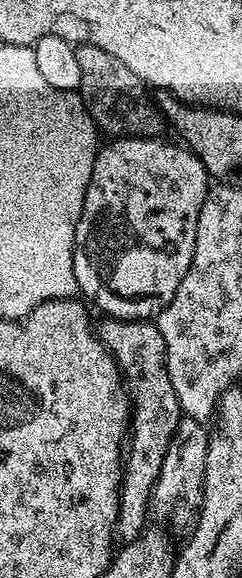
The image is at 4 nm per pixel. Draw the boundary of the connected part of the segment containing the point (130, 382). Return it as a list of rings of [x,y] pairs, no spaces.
[[[103,318],[100,324],[98,321],[97,335],[115,359],[129,397],[129,435],[122,459],[123,482],[119,485],[117,536],[123,544],[132,544],[148,523],[147,507],[152,507],[161,462],[165,462],[165,450],[169,450],[169,442],[173,438],[173,430],[177,430],[181,413],[177,394],[173,394],[173,382],[169,382],[165,338],[161,338],[158,323]]]

